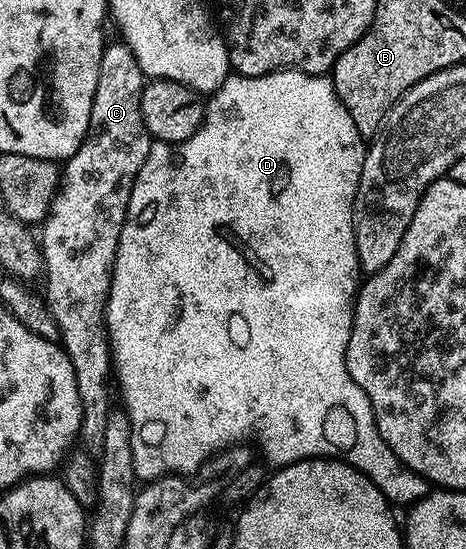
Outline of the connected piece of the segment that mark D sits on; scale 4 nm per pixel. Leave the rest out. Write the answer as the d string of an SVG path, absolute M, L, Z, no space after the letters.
M291 69L258 77L229 74L226 82L211 92L204 124L194 137L181 143L153 142L130 193L116 265L112 269L112 288L106 312L114 379L120 382L120 395L124 398L122 407L132 422L132 452L137 480L151 481L170 474L191 476L199 472L205 459L240 441L252 430L256 430L256 439L264 450L263 458L269 464L276 463L272 465L277 468L289 467L300 459L340 459L352 455L352 451L360 451L360 447L372 447L372 426L376 424L372 403L354 377L350 377L344 356L352 332L354 300L358 294L356 275L360 271L360 262L352 208L356 205L365 150L365 136L358 133L350 113L346 113L346 105L342 105L331 78Z

